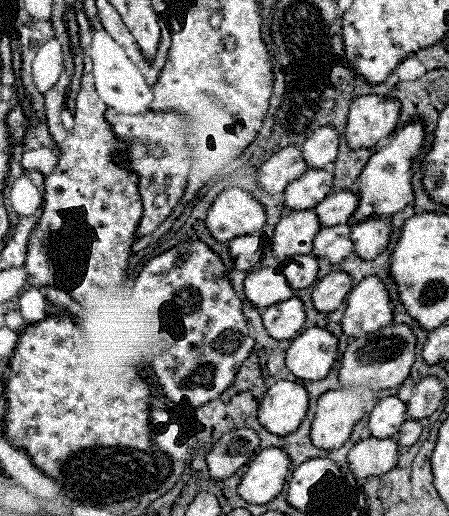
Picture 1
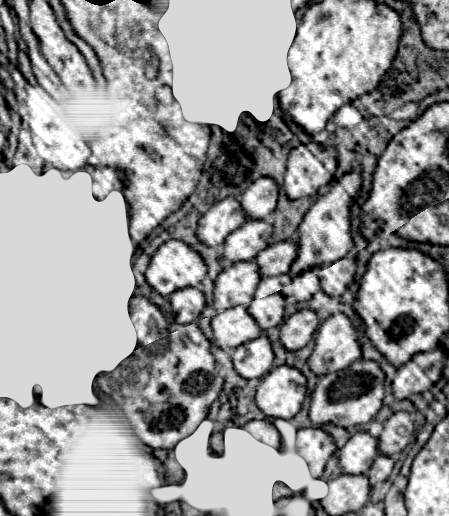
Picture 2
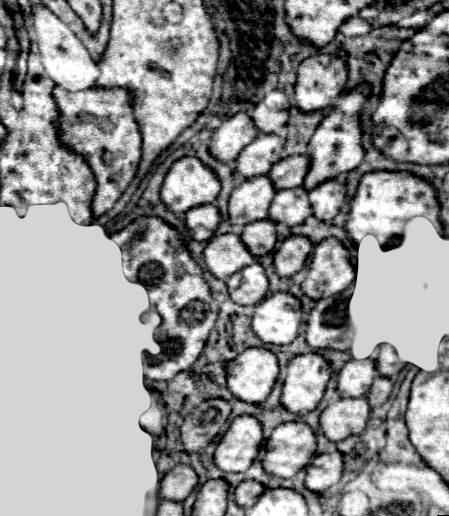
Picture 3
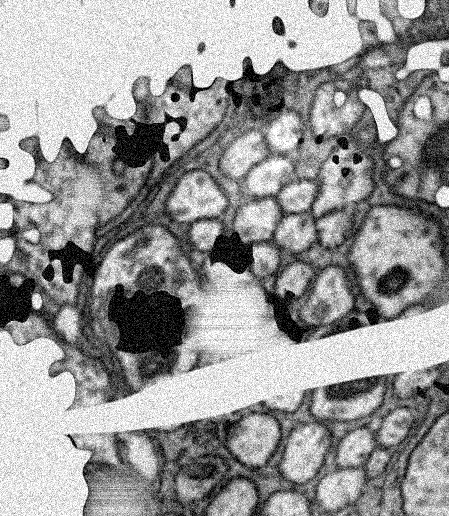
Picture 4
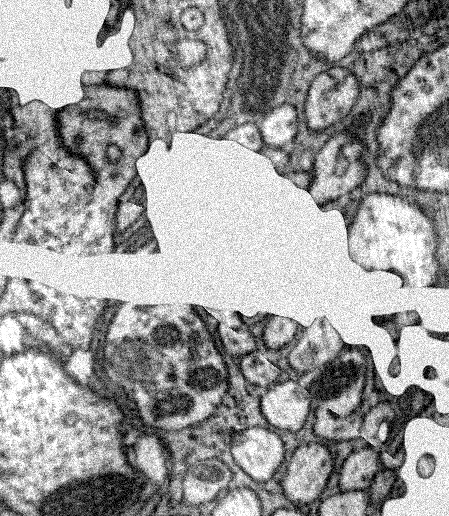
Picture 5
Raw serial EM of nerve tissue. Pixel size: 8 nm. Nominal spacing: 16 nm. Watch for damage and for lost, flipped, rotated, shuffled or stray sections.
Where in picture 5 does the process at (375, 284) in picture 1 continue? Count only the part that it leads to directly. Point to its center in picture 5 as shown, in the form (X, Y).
(321, 343)

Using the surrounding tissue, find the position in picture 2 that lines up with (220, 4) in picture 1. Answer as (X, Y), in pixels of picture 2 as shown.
(155, 57)

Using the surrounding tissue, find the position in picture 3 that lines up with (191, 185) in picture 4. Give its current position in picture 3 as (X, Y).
(182, 173)

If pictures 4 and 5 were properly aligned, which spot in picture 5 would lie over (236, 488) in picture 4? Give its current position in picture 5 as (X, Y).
(242, 496)

